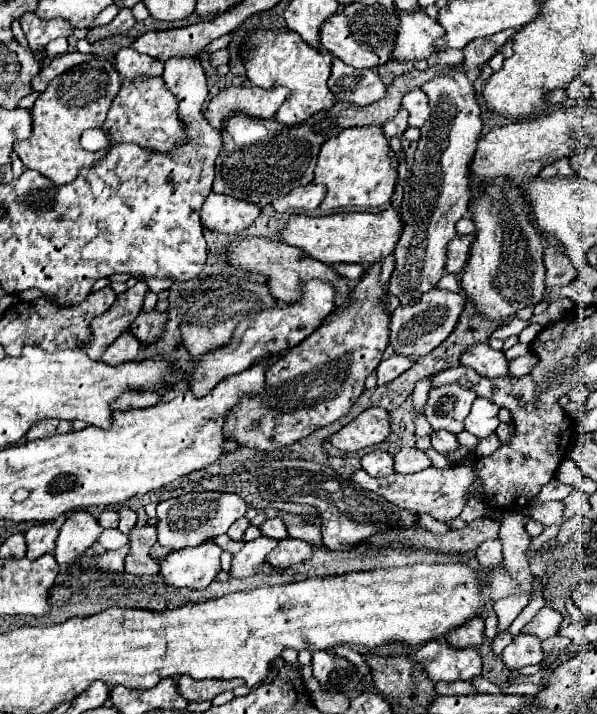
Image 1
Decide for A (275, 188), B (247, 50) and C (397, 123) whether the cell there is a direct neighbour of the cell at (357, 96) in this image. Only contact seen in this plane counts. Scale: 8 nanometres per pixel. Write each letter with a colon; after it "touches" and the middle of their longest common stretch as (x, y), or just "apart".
A: touches (364, 105)
B: touches (328, 79)
C: apart

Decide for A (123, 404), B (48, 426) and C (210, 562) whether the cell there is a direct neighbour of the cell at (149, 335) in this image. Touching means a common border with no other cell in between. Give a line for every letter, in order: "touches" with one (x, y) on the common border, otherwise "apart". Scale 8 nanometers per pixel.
A: apart
B: apart
C: apart

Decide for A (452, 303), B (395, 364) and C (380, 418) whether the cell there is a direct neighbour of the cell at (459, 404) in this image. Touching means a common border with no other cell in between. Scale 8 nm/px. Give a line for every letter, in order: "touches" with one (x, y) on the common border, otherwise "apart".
A: apart
B: apart
C: apart

